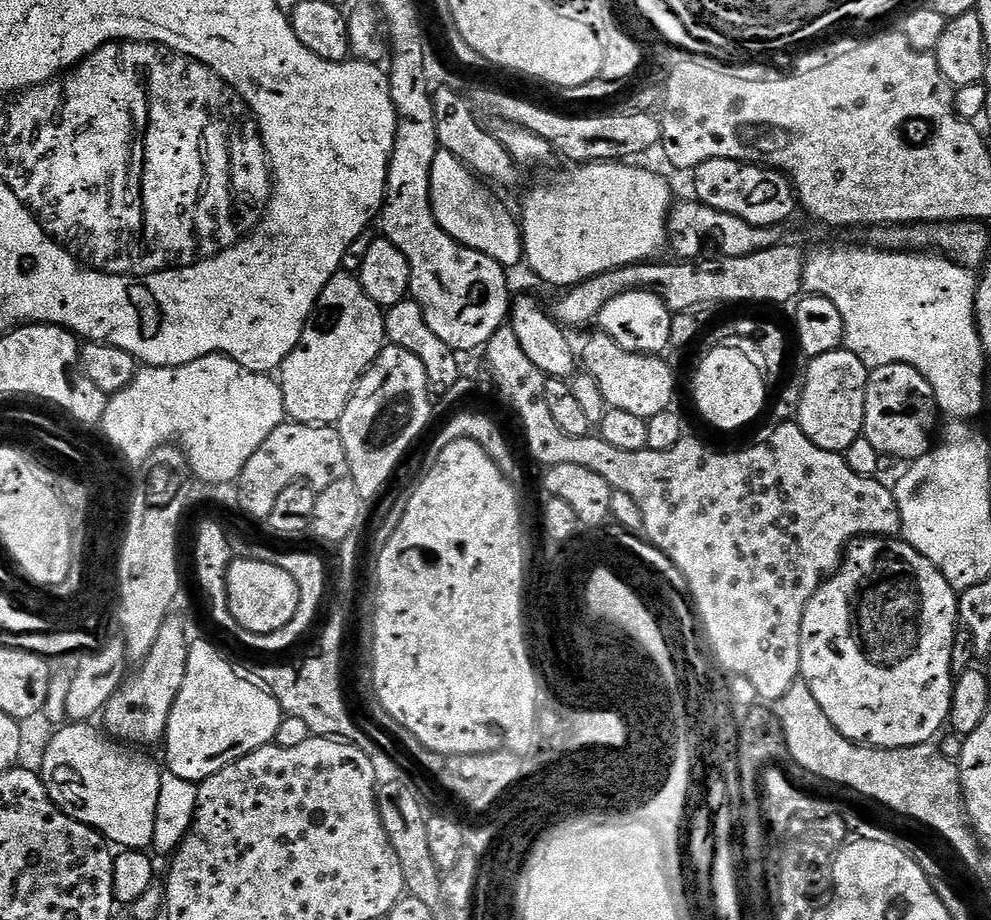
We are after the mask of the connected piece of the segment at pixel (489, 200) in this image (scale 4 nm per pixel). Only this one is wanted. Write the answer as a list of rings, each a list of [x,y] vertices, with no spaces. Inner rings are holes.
[[[443,150],[434,154],[434,166],[430,166],[430,198],[438,226],[460,244],[494,258],[494,262],[506,270],[513,270],[524,260],[522,224],[491,191],[495,192],[462,161],[454,158],[454,154]]]

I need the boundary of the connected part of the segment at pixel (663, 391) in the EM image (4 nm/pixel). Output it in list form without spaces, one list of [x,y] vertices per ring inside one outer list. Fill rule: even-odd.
[[[593,332],[593,336],[584,344],[582,364],[592,375],[594,382],[598,382],[598,390],[602,390],[602,398],[609,408],[627,410],[629,414],[638,414],[638,418],[649,421],[673,407],[676,376],[664,358],[622,350],[622,346],[618,346],[618,342],[614,342],[614,338],[610,338],[605,332]]]

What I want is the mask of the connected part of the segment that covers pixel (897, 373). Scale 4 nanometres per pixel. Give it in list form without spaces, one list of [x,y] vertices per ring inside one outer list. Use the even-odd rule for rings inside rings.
[[[891,364],[890,366],[878,366],[868,373],[868,385],[866,386],[866,414],[864,415],[863,439],[878,450],[881,457],[897,456],[903,462],[917,460],[932,449],[934,433],[938,428],[938,413],[936,401],[932,399],[932,387],[914,366],[905,364]]]

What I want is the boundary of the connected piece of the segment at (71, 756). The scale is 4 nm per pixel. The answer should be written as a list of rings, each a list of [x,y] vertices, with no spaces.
[[[68,722],[63,726],[57,727],[56,732],[48,740],[48,745],[44,748],[44,757],[40,760],[40,768],[38,767],[38,775],[43,780],[46,790],[50,794],[50,798],[61,808],[70,818],[74,818],[78,822],[82,822],[86,826],[90,826],[95,832],[101,832],[104,839],[113,845],[119,846],[124,850],[148,850],[152,848],[152,839],[154,838],[154,814],[158,814],[158,790],[162,790],[162,768],[155,764],[148,756],[143,756],[143,751],[137,750],[135,747],[129,746],[107,734],[105,734],[97,725],[92,722]]]

